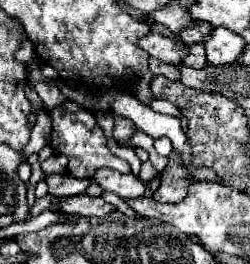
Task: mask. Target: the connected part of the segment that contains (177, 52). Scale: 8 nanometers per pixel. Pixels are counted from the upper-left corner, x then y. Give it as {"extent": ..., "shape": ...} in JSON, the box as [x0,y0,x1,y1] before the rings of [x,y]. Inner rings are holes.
{"extent":[139,34,187,64],"shape":[[[147,34],[139,38],[139,46],[153,58],[167,64],[181,64],[187,56],[187,46],[181,40],[171,40],[161,34]]]}

